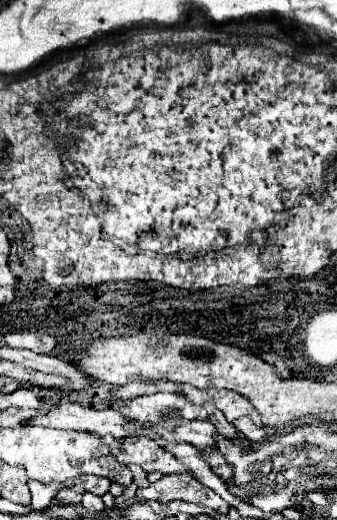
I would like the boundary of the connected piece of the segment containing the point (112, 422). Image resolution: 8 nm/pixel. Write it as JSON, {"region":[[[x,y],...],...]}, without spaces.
{"region":[[[61,402],[59,406],[53,406],[49,412],[45,414],[51,414],[55,412],[55,426],[57,428],[67,428],[67,430],[87,430],[87,432],[93,432],[93,434],[113,434],[113,436],[127,436],[125,430],[123,430],[123,422],[125,418],[121,416],[121,412],[117,412],[115,408],[103,408],[103,410],[97,410],[97,408],[85,408],[85,406],[79,406],[75,402]]]}

